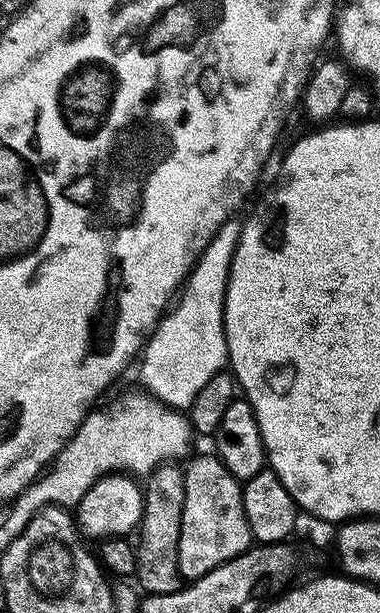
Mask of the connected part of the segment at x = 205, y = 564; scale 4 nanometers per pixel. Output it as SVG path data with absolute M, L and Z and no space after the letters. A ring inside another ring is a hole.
M212 455L213 457L197 457L194 456L188 462L189 466L184 466L183 472L185 475L185 506L183 507L183 531L181 532L181 550L179 551L179 571L182 578L186 582L194 583L203 579L209 572L215 571L217 568L223 567L229 561L241 557L244 553L248 553L250 549L254 548L255 542L253 540L253 532L247 523L247 515L245 514L245 494L243 492L242 482L236 481L232 475L227 471L227 467L222 463L220 456Z

